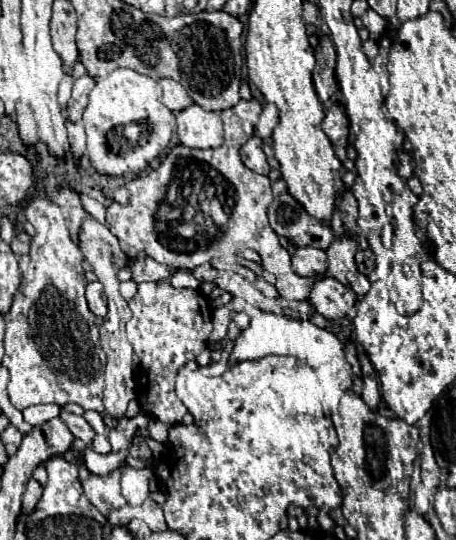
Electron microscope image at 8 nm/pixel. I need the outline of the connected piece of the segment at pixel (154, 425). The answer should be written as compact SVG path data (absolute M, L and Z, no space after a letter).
M152 419L148 425L146 425L146 431L152 439L156 441L166 441L166 433L168 433L168 425L158 421L158 419Z

